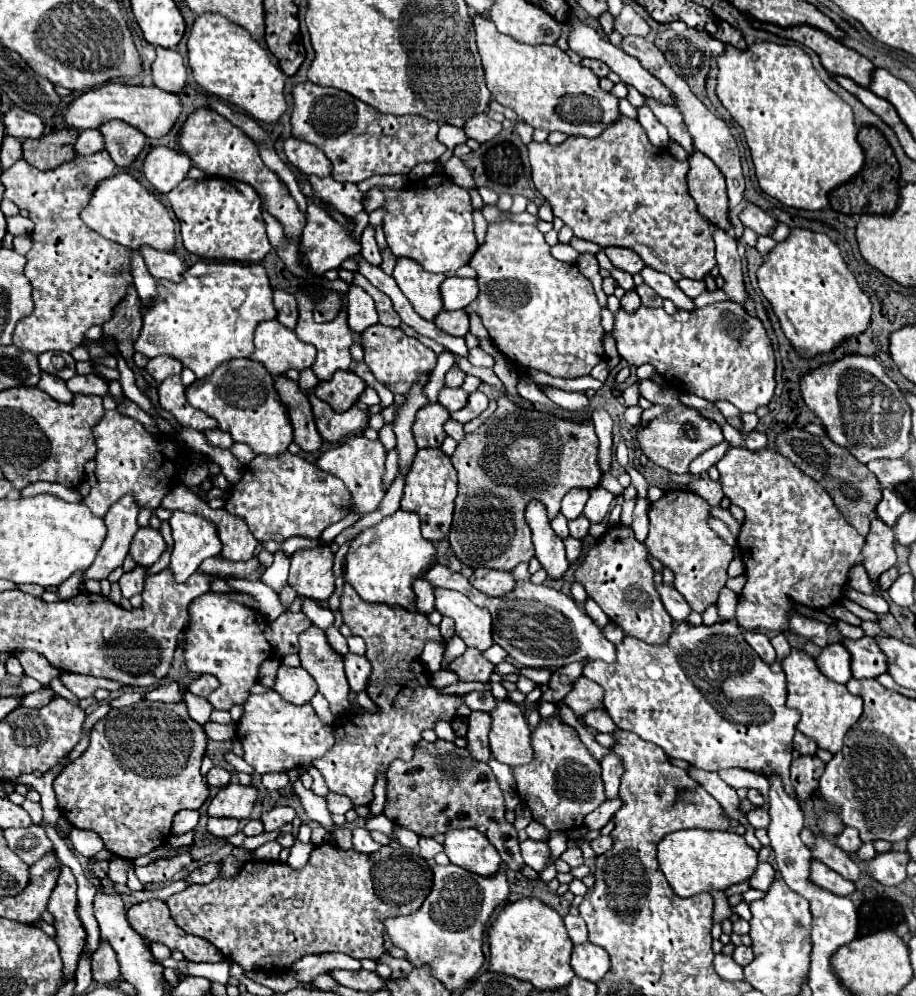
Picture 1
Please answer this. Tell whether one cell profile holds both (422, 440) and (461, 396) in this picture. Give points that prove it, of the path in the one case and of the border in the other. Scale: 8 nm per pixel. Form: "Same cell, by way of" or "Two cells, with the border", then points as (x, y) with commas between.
Two cells, with the border (437, 401), (442, 406), (444, 406), (444, 408), (446, 408), (448, 412), (451, 413)

